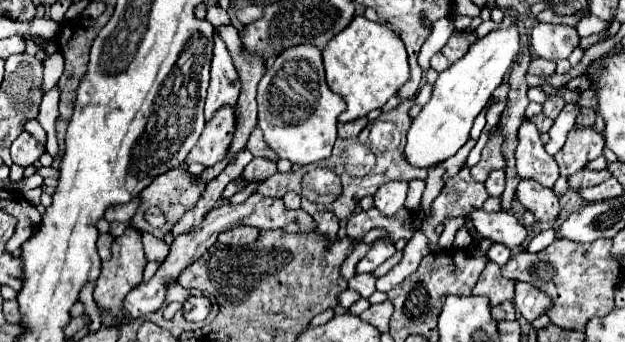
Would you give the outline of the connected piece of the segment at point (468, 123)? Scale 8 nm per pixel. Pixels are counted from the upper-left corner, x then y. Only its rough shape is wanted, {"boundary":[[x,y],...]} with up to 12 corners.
{"boundary":[[512,23],[442,71],[412,119],[406,159],[434,167],[518,59]]}

